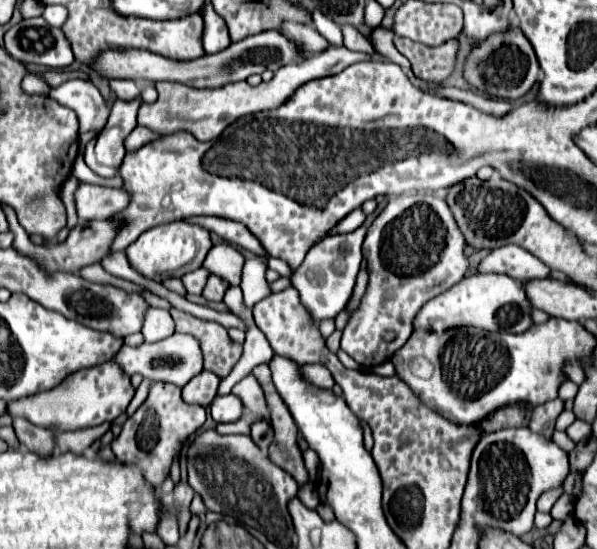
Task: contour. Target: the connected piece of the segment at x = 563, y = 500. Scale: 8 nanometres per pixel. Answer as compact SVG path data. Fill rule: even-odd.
M562 495L556 503L554 503L554 507L552 507L552 517L554 519L558 519L558 521L564 521L564 519L568 519L572 513L574 513L574 497L570 497L570 495Z

